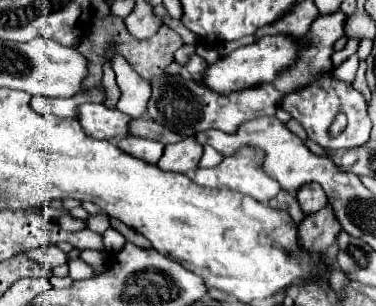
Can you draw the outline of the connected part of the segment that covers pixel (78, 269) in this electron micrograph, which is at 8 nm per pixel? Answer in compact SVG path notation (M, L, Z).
M80 258L68 262L68 266L70 266L70 274L68 274L68 276L70 276L72 280L84 280L84 278L96 276L96 270L94 270L90 264L86 264L84 260L80 260Z

